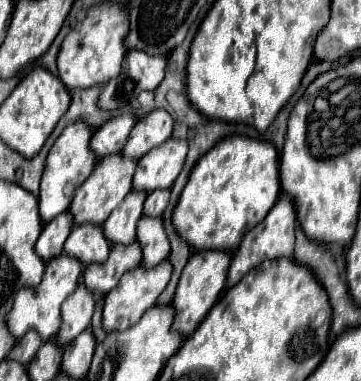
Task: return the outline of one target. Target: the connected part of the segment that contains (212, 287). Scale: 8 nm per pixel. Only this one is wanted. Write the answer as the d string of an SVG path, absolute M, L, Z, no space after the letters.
M203 250L203 252L195 252L193 258L189 258L189 262L179 278L177 292L173 298L173 306L177 310L177 318L175 318L173 328L179 330L183 336L193 334L193 330L203 322L205 314L209 314L209 310L221 298L221 294L225 290L225 282L227 282L229 262L231 262L231 256L221 250Z

